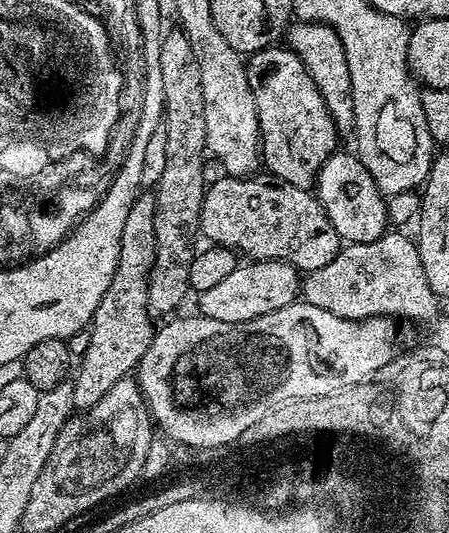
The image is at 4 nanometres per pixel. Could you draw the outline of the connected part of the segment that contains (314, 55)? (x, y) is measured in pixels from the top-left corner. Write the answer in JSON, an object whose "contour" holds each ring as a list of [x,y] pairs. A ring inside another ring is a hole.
{"contour":[[[294,21],[287,30],[287,45],[303,60],[306,72],[315,80],[319,96],[333,117],[338,135],[352,135],[355,130],[355,96],[351,96],[351,72],[347,72],[347,52],[343,52],[343,40],[329,26],[321,22]]]}

